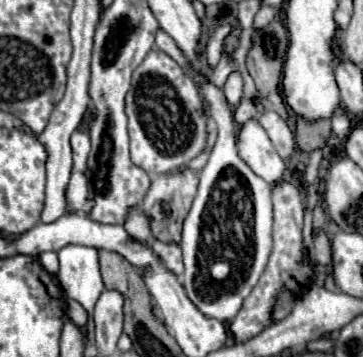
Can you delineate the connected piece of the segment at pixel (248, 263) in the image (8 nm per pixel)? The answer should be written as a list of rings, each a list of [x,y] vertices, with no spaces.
[[[157,32],[155,44],[167,52],[175,62],[197,82],[205,100],[209,102],[209,114],[217,122],[217,142],[211,150],[207,166],[199,172],[199,190],[193,200],[191,212],[183,222],[181,250],[183,250],[183,286],[191,302],[209,318],[231,322],[241,310],[243,300],[249,296],[259,276],[267,266],[271,254],[271,186],[253,174],[253,170],[239,158],[235,142],[235,120],[233,110],[227,106],[225,96],[211,82],[193,74],[175,42]]]

